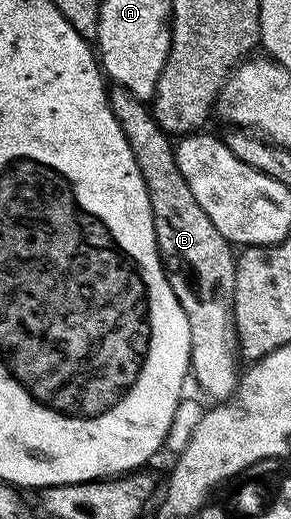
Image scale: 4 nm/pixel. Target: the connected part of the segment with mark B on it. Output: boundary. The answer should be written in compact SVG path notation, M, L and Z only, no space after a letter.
M119 87L109 92L108 102L114 119L118 119L130 143L130 151L134 151L138 171L142 171L142 179L150 195L160 260L163 261L165 270L173 274L189 273L196 280L195 293L182 278L171 278L174 295L178 303L182 303L182 311L186 311L186 319L190 323L191 376L194 381L196 377L197 387L206 396L213 397L213 402L223 403L235 394L242 373L241 367L236 366L238 346L236 324L232 322L237 254L222 231L218 231L218 227L210 223L210 215L206 215L206 211L198 207L194 191L190 191L186 179L182 179L182 171L178 171L173 138L164 133L162 127L158 127L158 123L152 118L151 108L130 95L130 91Z

